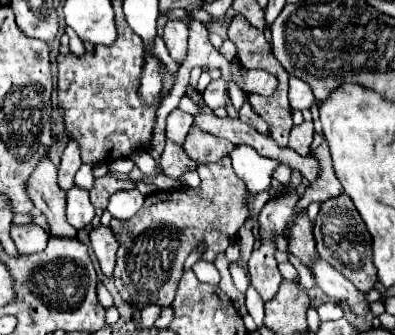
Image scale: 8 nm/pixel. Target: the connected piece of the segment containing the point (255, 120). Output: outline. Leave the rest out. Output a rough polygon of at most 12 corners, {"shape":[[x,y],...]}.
{"shape":[[243,88],[243,108],[239,108],[241,122],[253,126],[259,134],[271,136],[267,122],[251,108],[249,96]]}

